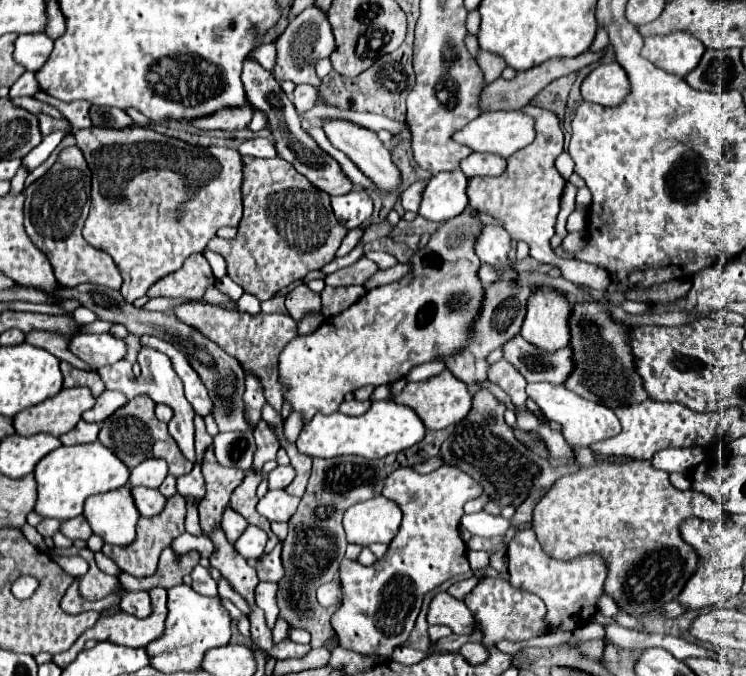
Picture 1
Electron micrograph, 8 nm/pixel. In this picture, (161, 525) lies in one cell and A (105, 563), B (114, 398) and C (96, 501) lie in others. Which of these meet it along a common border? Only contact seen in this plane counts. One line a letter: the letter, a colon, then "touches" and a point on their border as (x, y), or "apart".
A: touches (116, 565)
B: apart
C: touches (134, 536)

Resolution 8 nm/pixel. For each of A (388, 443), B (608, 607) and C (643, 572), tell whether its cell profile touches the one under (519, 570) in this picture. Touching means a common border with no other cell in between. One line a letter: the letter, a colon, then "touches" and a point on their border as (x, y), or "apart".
A: apart
B: touches (597, 602)
C: touches (573, 558)

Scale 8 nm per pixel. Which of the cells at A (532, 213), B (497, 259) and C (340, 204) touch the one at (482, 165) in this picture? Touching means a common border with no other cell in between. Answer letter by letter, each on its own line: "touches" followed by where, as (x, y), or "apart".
A: touches (491, 176)
B: apart
C: apart

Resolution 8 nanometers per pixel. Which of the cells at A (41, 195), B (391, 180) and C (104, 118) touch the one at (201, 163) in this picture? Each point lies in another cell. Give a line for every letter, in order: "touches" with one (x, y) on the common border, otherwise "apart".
A: touches (87, 217)
B: apart
C: touches (112, 128)

